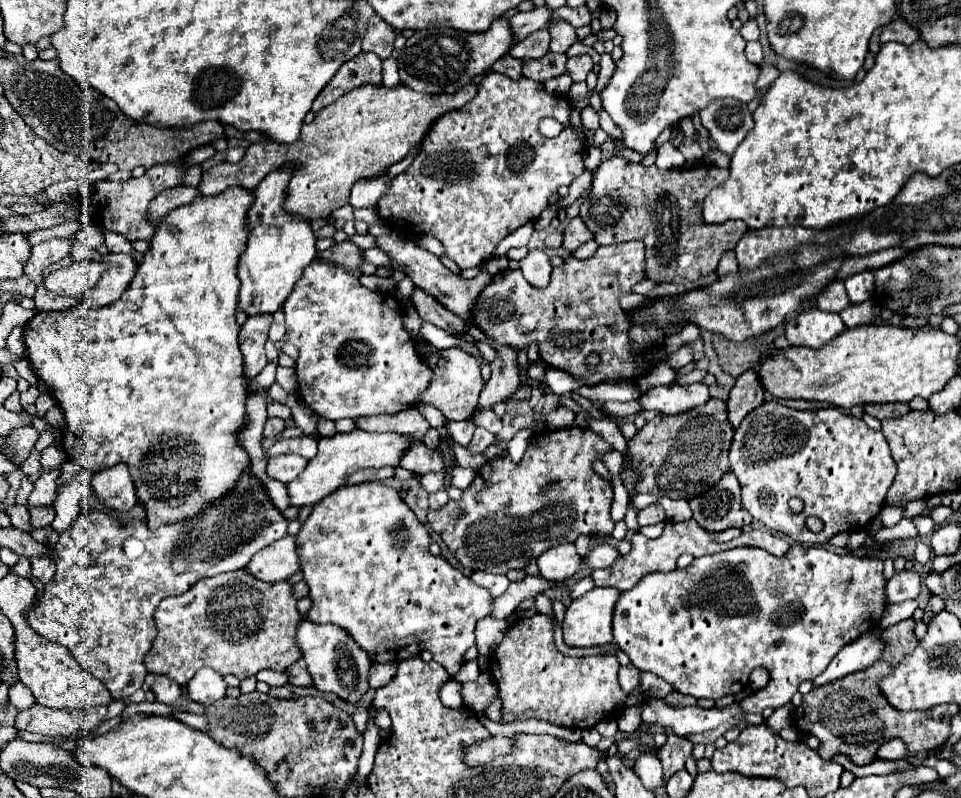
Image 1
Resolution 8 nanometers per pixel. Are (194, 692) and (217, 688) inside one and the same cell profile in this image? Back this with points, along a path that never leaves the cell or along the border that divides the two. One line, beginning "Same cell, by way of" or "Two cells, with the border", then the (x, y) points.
Same cell, by way of (205, 690)

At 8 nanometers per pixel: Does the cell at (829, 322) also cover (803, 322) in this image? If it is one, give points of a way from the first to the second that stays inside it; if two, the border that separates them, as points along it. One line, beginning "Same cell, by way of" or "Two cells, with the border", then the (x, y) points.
Same cell, by way of (816, 314)

